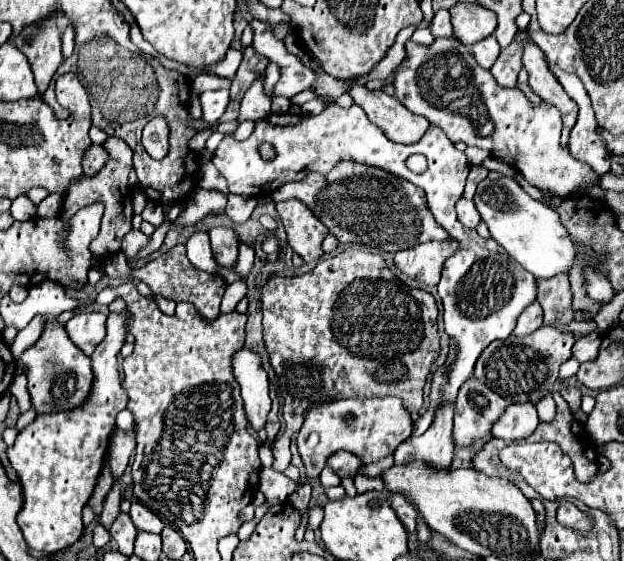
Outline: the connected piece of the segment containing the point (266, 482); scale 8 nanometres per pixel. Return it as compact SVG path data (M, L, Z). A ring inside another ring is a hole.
M263 469L261 471L261 481L259 481L259 489L263 491L263 495L267 497L267 505L279 505L287 499L287 495L291 491L295 491L299 485L293 483L291 479L287 479L281 473L275 473L273 469Z

